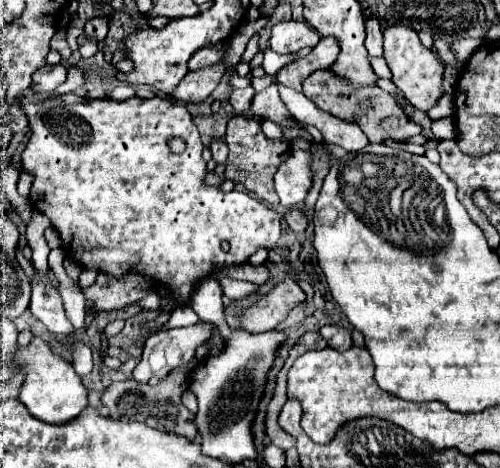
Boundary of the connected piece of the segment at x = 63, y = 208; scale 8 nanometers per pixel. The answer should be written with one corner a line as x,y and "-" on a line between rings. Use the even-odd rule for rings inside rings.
26,88
22,90
22,94
18,96
18,104
22,108
22,112
26,114
28,122
30,122
30,128
32,128
32,138
26,146
26,150
22,152
22,166
26,172
32,172
34,174
34,182
32,182
32,194
30,194
30,202
36,210
44,212
50,220
52,220
52,226
54,230
60,234
62,238
62,246
64,250
74,258
78,260
82,266
86,268
94,268
98,272
108,272
112,276
122,276
130,270
138,272
138,274
144,274
148,278
152,278
156,284
164,286
168,290
168,294
174,298
174,302
178,306
188,306
190,300
192,300
192,294
198,286
198,282
208,276
214,266
230,266
230,264
242,264
248,260
248,256
252,252
256,252
258,248
272,248
278,238
280,238
280,214
262,204
260,200
248,196
246,192
228,192
224,194
220,190
220,186
206,186
204,184
204,176
206,176
206,162
202,160
202,140
200,140
200,134
198,134
198,128
196,124
192,122
192,116
186,108
186,104
182,102
176,102
176,100
170,100
170,98
162,98
162,96
156,96
152,100
144,100
144,98
138,98
138,96
132,96
124,102
114,102
110,98
102,98
102,100
90,100
88,96
82,96
82,94
56,94
56,92
36,92
32,88
-
172,138
182,138
186,142
186,150
176,154
170,150
168,142
-
222,242
228,242
230,248
228,252
222,250

